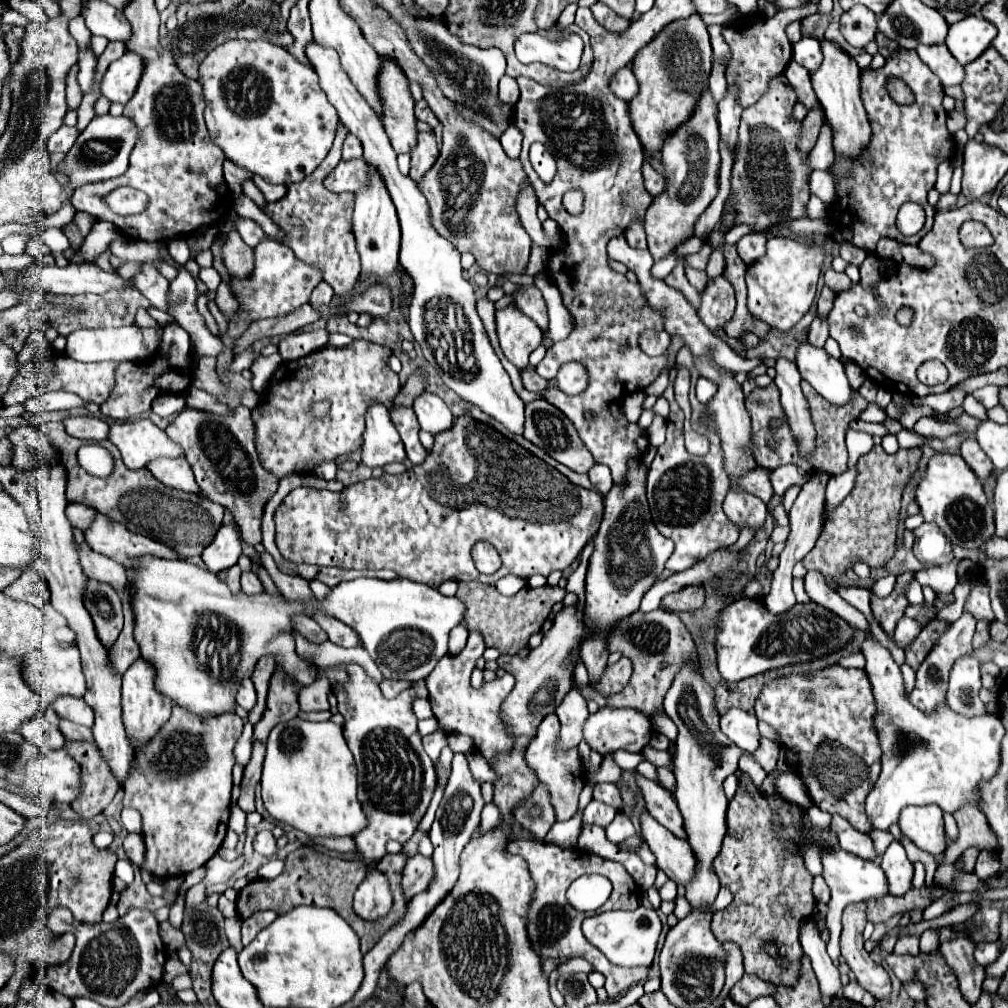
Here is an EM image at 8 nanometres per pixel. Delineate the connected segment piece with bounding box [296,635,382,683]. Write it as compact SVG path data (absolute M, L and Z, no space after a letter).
M296 635L296 651L302 655L314 655L314 663L318 667L334 667L338 663L356 663L366 669L366 673L376 679L378 683L382 681L382 673L378 671L376 663L368 657L368 651L364 647L356 649L342 649L330 641L322 645L314 645L310 641L304 641L302 635Z

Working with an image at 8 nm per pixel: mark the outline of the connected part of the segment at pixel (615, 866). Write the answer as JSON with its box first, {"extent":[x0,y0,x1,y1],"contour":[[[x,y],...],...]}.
{"extent":[506,841,648,997],"contour":[[[510,841],[506,847],[508,853],[516,853],[522,855],[528,863],[532,881],[534,881],[534,897],[526,915],[526,931],[528,931],[528,939],[532,943],[532,949],[542,957],[542,959],[564,959],[564,957],[584,957],[596,971],[600,971],[606,977],[606,991],[612,997],[616,997],[618,993],[630,989],[634,983],[644,981],[648,975],[648,967],[634,967],[634,969],[624,969],[624,967],[614,967],[592,943],[588,943],[582,937],[582,921],[584,915],[582,911],[570,907],[568,899],[566,899],[566,891],[570,887],[570,883],[586,873],[600,873],[604,877],[608,877],[614,885],[612,895],[608,899],[608,903],[604,905],[604,909],[634,909],[638,907],[638,885],[634,883],[634,879],[630,877],[630,873],[624,869],[622,863],[616,861],[608,861],[602,859],[598,855],[586,853],[586,851],[568,851],[568,849],[558,849],[556,845],[536,845],[534,841]]]}

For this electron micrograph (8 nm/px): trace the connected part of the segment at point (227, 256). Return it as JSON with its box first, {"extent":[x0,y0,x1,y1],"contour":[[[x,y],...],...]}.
{"extent":[220,231,254,277],"contour":[[[230,231],[224,237],[224,241],[220,245],[220,253],[222,253],[222,261],[232,277],[248,275],[250,267],[254,267],[254,253],[236,231]]]}

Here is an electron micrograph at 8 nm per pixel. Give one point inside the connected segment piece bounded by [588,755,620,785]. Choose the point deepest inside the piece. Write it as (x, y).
(609, 771)

